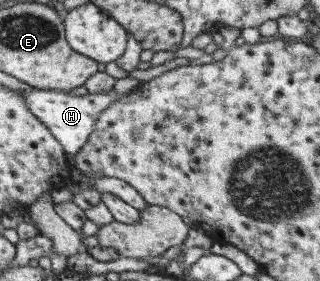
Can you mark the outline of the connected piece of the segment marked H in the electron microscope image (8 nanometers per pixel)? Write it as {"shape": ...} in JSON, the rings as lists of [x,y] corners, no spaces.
{"shape":[[[17,89],[26,100],[26,106],[33,116],[36,116],[48,131],[52,133],[54,139],[61,145],[63,152],[68,155],[76,156],[82,145],[88,141],[96,117],[104,111],[112,103],[116,101],[119,95],[115,90],[108,90],[107,92],[88,93],[82,96],[70,95],[64,91],[55,90],[38,90],[24,91]]]}

